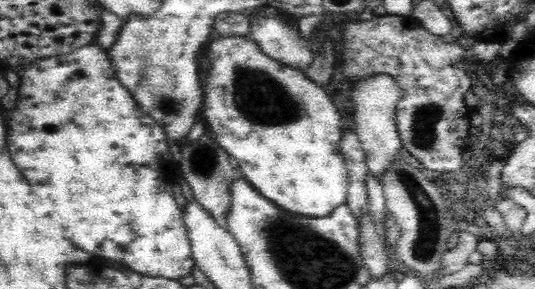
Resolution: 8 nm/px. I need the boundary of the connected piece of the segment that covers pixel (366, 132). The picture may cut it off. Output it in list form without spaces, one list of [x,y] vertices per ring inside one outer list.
[[[376,73],[351,85],[350,99],[355,105],[354,129],[365,153],[368,172],[380,181],[392,162],[395,163],[404,154],[402,138],[396,126],[396,105],[400,96],[401,89],[388,73]]]

